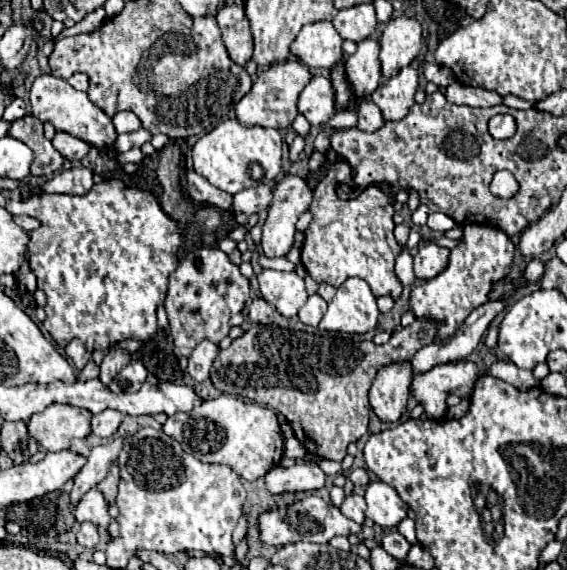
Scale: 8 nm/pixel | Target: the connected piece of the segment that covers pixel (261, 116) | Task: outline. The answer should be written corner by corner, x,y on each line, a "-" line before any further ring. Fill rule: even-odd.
288,58
272,64
268,70
258,74
258,80
252,84
252,90
236,104
236,118
242,126
268,126
268,128
290,128
298,116
296,102
298,94
310,82
308,68
296,58

